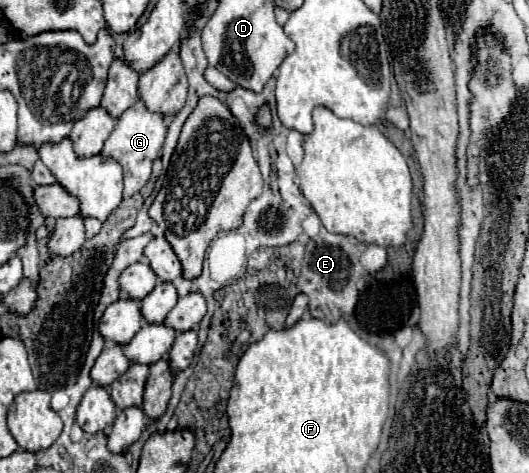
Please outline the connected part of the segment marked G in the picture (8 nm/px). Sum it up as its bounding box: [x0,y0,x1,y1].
[102,100,166,198]

